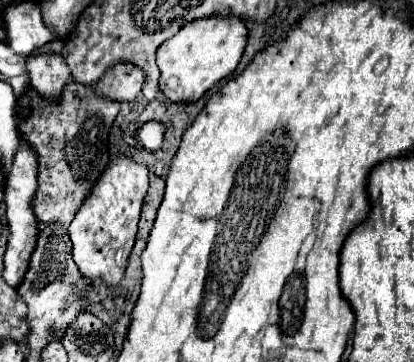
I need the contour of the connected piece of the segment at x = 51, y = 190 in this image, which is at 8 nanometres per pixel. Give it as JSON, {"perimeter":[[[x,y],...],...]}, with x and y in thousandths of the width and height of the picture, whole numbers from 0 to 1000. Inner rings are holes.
{"perimeter":[[[179,221],[169,232],[159,232],[159,243],[150,254],[150,276],[140,287],[111,287],[87,260],[58,260],[53,271],[43,271],[43,287],[39,287],[43,359],[72,392],[72,403],[87,409],[92,442],[97,442],[92,530],[82,547],[82,591],[97,619],[135,619],[150,635],[164,635],[164,624],[179,608],[184,586],[193,580],[198,558],[208,552],[208,541],[217,536],[217,525],[227,519],[227,508],[237,503],[237,492],[246,486],[246,475],[256,470],[256,459],[266,448],[261,365],[271,354],[271,337],[275,337],[285,304],[290,304],[285,282],[256,276],[256,271],[237,265],[222,238],[188,232]],[[101,293],[116,298],[111,315],[97,309]]]}

